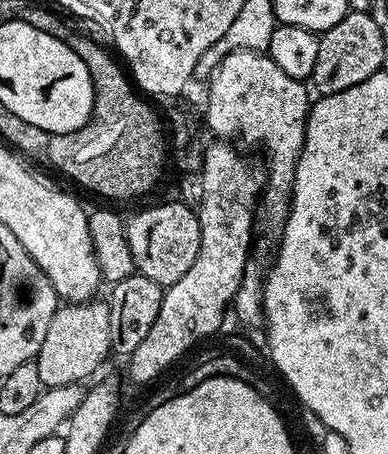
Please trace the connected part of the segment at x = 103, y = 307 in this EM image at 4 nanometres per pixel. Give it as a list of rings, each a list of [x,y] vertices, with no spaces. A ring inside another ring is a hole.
[[[89,301],[86,303],[69,303],[65,302],[63,305],[57,306],[54,317],[50,321],[50,329],[46,329],[46,338],[42,341],[42,349],[38,349],[36,354],[35,362],[38,365],[38,374],[42,376],[45,388],[49,387],[61,387],[62,385],[70,385],[71,383],[83,384],[84,379],[88,379],[100,366],[104,363],[104,358],[109,358],[112,346],[110,345],[110,313],[108,312],[107,302],[100,301]]]

